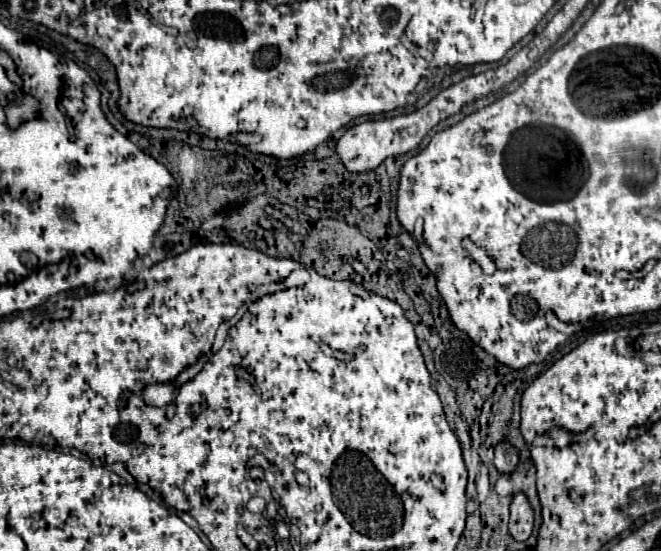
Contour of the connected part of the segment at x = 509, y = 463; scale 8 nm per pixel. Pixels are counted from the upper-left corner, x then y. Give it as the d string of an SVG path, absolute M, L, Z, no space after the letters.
M502 439L498 445L496 445L496 451L494 451L494 467L502 473L502 475L510 475L516 465L520 461L520 453L518 449L508 441L508 439Z

